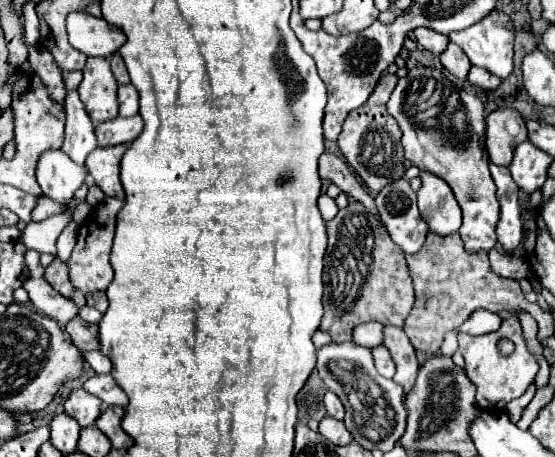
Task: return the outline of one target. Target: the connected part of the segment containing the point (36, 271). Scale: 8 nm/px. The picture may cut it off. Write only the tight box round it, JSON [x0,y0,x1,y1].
[23,251,77,325]

